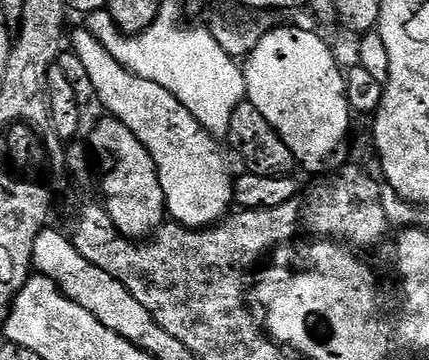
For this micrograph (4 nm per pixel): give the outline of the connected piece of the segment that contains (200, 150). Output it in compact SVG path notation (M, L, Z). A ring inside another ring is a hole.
M82 28L75 34L73 31L72 42L73 38L72 53L80 56L92 79L97 105L102 105L105 113L124 124L124 128L132 128L132 136L148 148L148 156L152 156L160 176L160 188L164 188L167 215L191 230L223 221L234 202L234 182L232 174L230 178L226 171L225 160L218 155L215 135L202 129L196 116L192 116L192 112L188 112L168 88L160 88L160 84L137 78L126 70L120 60L116 60L116 56L92 36L89 28Z

